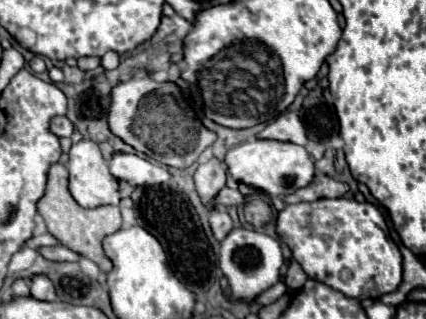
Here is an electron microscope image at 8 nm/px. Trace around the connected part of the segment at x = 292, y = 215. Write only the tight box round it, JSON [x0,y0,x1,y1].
[277,197,401,301]

